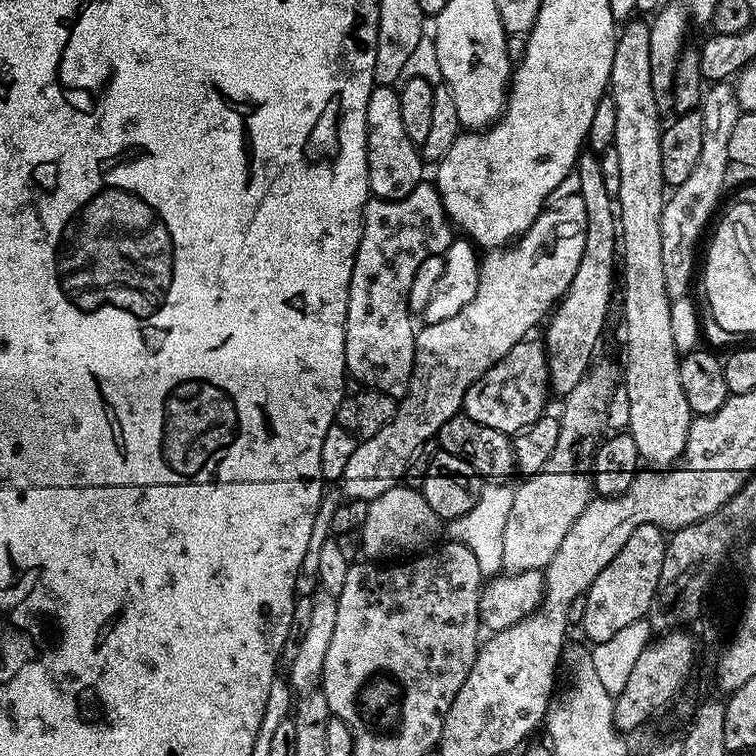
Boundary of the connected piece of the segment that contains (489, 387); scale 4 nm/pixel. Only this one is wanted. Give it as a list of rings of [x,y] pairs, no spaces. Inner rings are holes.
[[[525,338],[506,354],[464,395],[463,415],[491,426],[493,430],[515,434],[530,426],[539,416],[545,415],[550,397],[550,377],[548,374],[548,354],[539,339]]]

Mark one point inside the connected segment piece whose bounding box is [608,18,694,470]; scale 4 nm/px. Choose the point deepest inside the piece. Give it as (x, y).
(660, 416)

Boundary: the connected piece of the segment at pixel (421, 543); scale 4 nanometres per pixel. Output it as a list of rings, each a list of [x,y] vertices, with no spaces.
[[[397,486],[368,501],[366,522],[361,526],[358,536],[359,539],[364,539],[364,552],[368,555],[365,557],[380,562],[385,558],[404,558],[417,550],[427,549],[441,539],[440,532],[442,536],[441,518],[434,514],[430,502],[426,502],[423,491],[419,488]]]

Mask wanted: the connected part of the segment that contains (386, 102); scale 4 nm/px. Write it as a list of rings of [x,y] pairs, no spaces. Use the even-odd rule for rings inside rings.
[[[373,87],[370,102],[366,102],[366,130],[368,131],[368,191],[378,200],[397,200],[406,198],[414,186],[425,179],[425,161],[420,155],[420,149],[410,137],[402,123],[402,106],[398,106],[399,91],[395,87]]]

